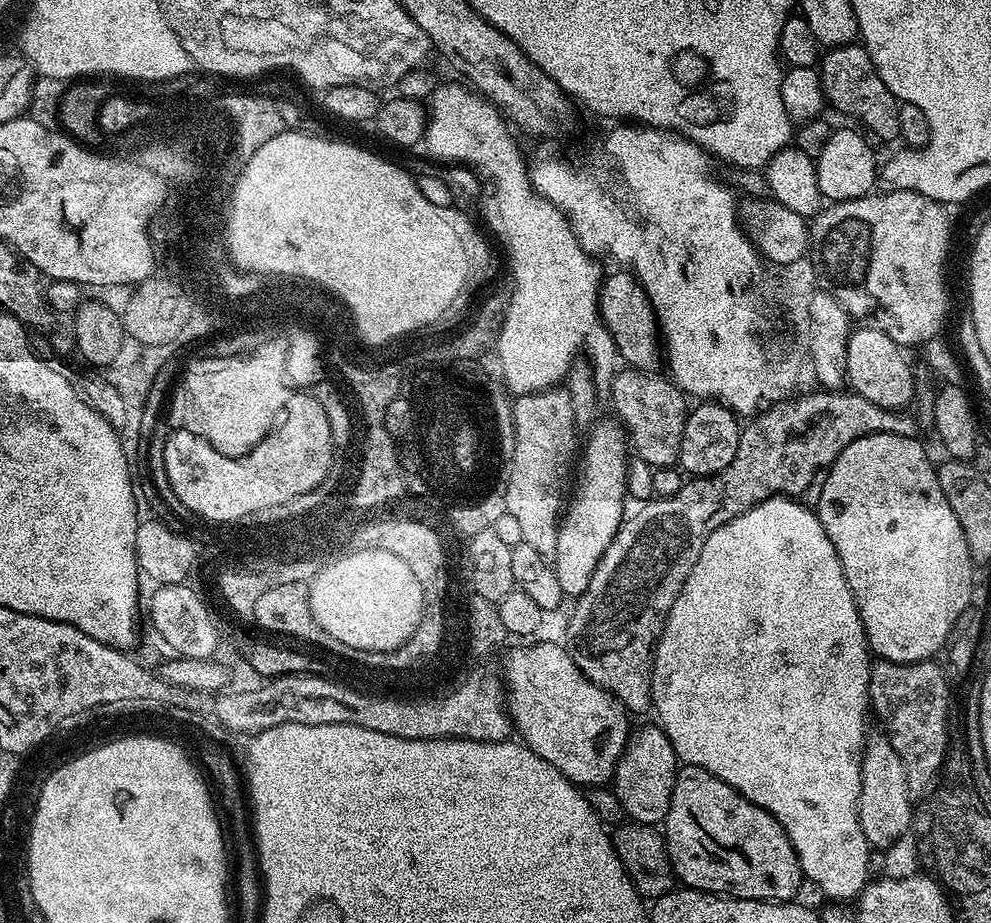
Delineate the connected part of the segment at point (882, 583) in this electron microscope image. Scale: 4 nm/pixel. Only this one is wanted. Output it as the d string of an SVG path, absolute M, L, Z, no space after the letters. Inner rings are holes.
M889 432L860 436L854 442L850 442L850 446L846 446L846 450L842 450L842 454L838 454L836 461L823 473L822 498L818 498L814 506L815 514L822 522L822 530L826 530L826 538L834 542L834 550L842 562L842 574L846 574L850 594L854 594L854 602L858 606L858 614L862 618L862 626L873 657L903 664L932 660L935 652L939 653L947 645L948 635L954 622L958 622L960 615L974 600L972 562L970 550L966 546L966 534L962 534L962 526L958 526L958 518L954 518L954 510L950 502L946 502L946 494L942 494L942 486L938 486L937 465L932 464L927 450L919 444L920 442L915 436L899 436Z

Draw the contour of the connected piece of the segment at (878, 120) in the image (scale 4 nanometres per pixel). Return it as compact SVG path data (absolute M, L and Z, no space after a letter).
M859 43L844 44L840 48L830 48L823 53L818 64L821 86L824 88L824 99L838 111L853 116L865 124L869 133L881 136L884 140L896 140L898 130L898 103L895 94L888 89L886 82L878 74L868 52Z

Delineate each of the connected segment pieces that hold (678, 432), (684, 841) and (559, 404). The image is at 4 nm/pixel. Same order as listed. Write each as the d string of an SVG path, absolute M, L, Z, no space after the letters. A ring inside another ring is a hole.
M621 367L613 376L610 385L612 392L612 408L616 411L615 419L622 425L627 443L631 451L637 457L646 461L655 468L673 467L680 459L680 447L682 446L682 430L686 430L686 418L690 411L689 397L673 384L667 375L655 376L652 370L641 370L639 368Z
M684 766L677 771L668 816L662 821L662 835L675 879L683 887L731 893L738 900L797 899L802 873L786 830L766 810L706 770Z
M564 386L543 388L541 392L525 392L517 395L511 405L514 446L512 462L503 485L504 511L517 520L523 543L534 546L538 554L550 558L554 554L554 546L558 546L560 518L566 507L570 473L578 456L574 406L570 406L570 394Z

